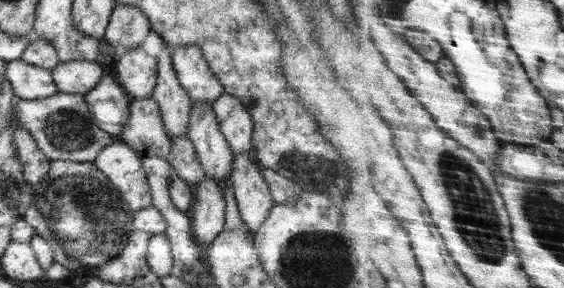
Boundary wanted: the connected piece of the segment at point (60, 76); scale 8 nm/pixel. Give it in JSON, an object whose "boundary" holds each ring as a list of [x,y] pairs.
{"boundary":[[[96,60],[60,61],[50,71],[60,93],[85,95],[105,74],[102,67]]]}

